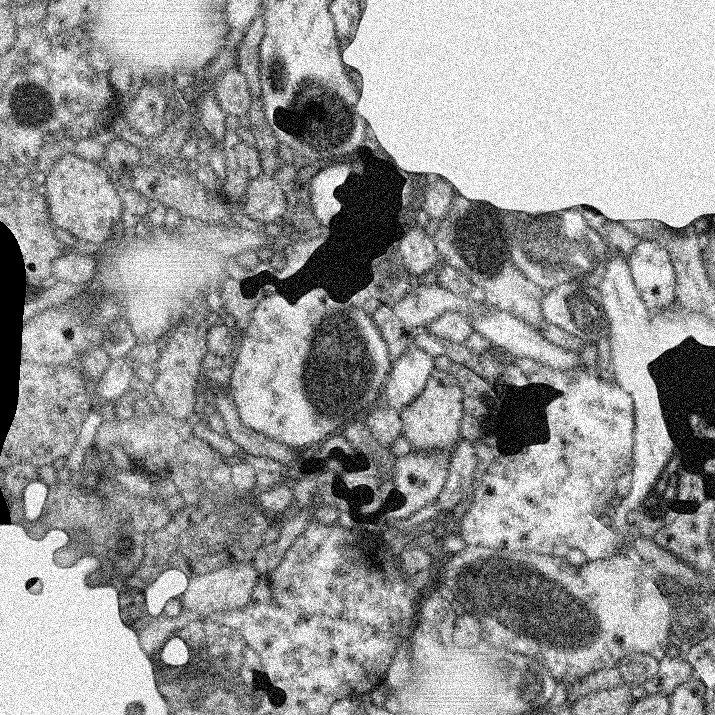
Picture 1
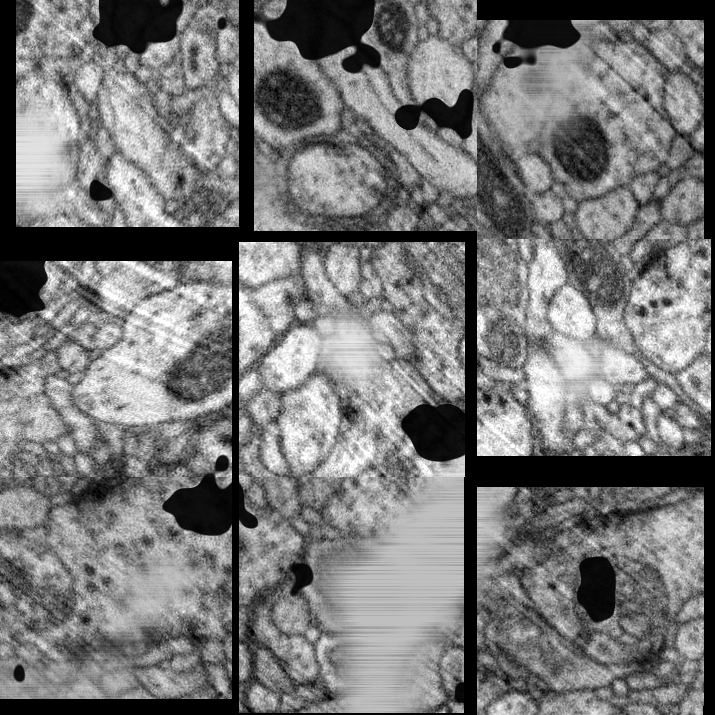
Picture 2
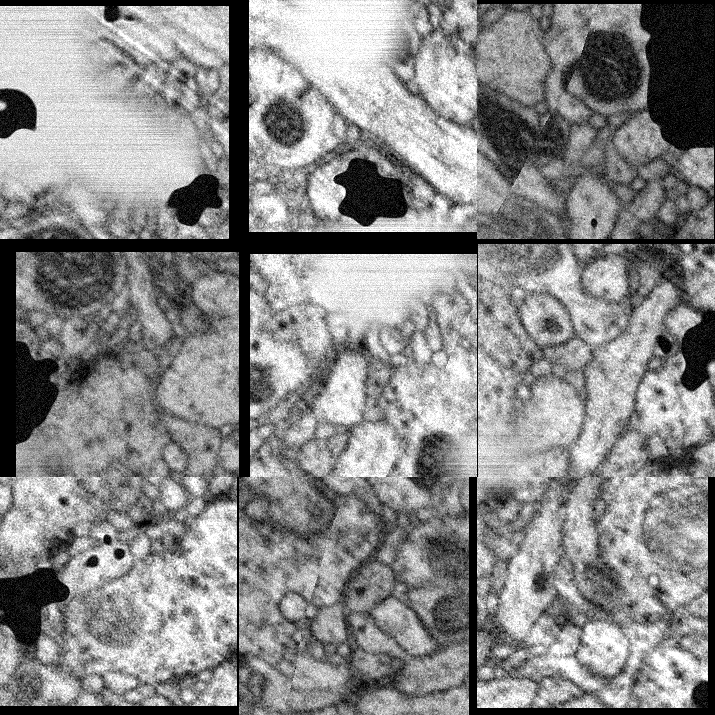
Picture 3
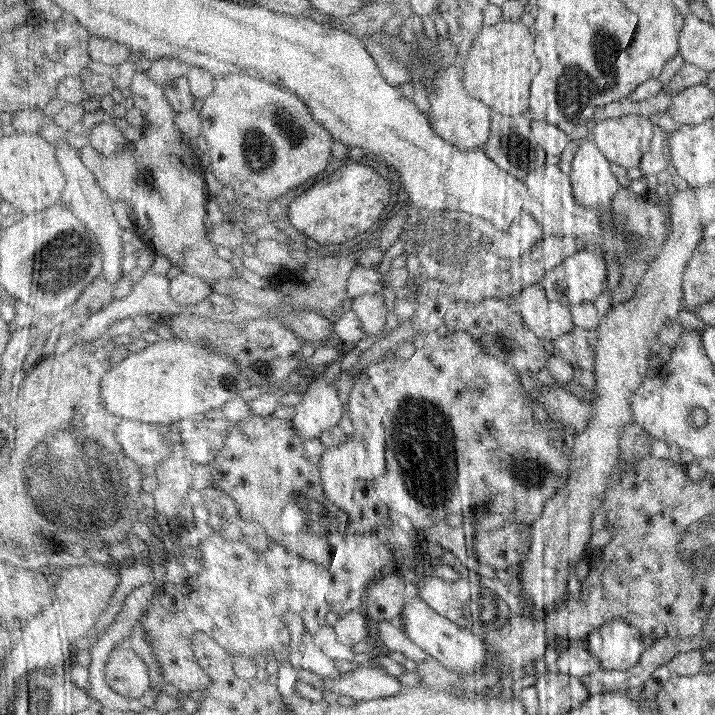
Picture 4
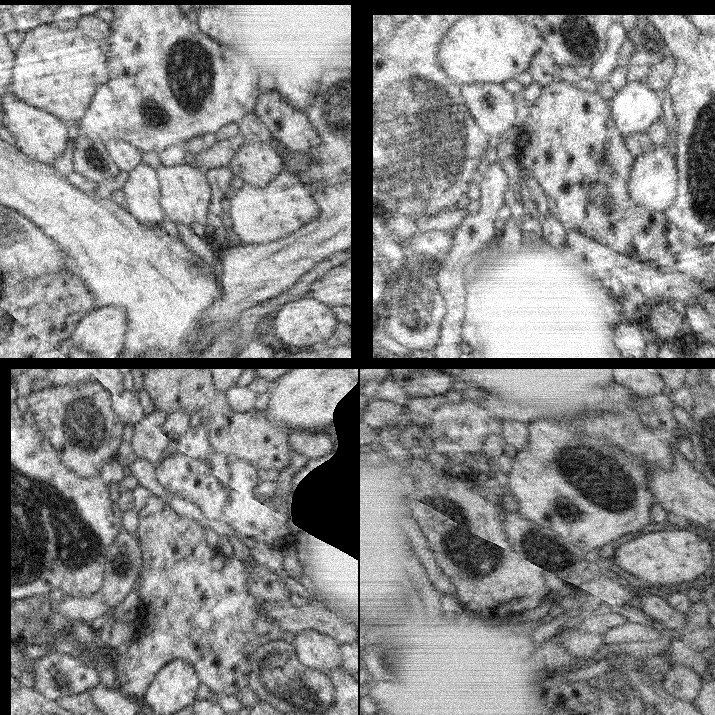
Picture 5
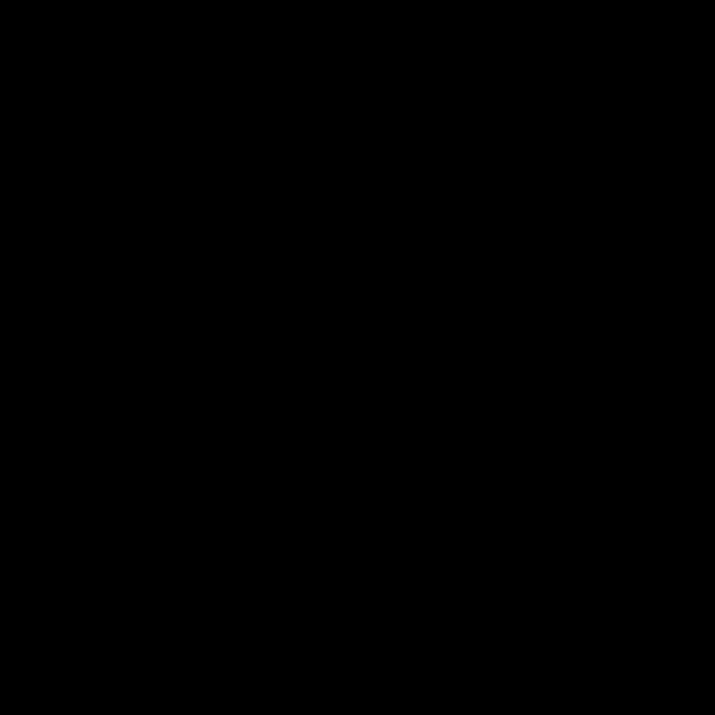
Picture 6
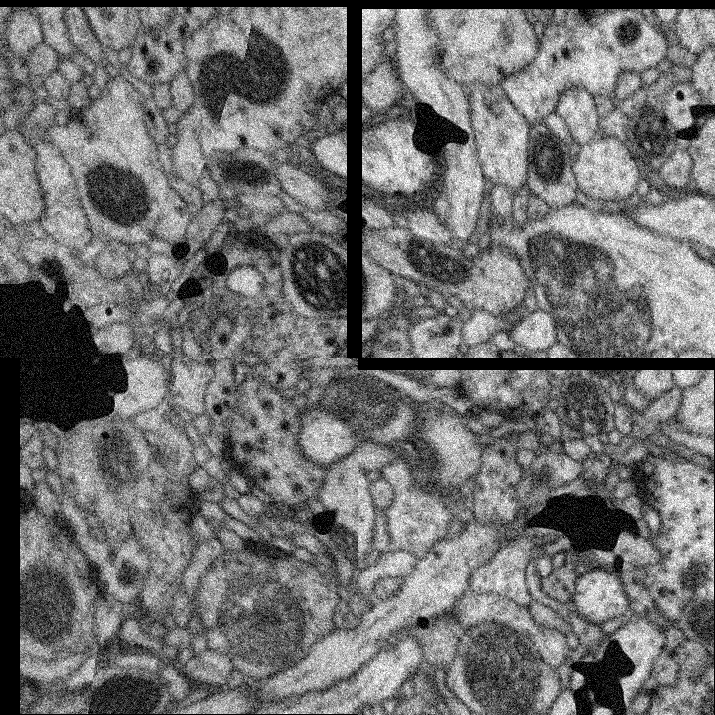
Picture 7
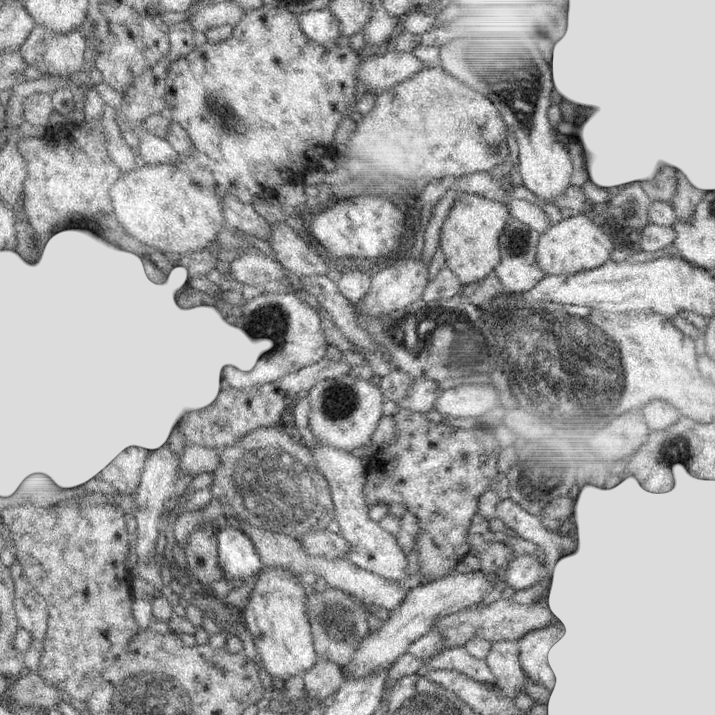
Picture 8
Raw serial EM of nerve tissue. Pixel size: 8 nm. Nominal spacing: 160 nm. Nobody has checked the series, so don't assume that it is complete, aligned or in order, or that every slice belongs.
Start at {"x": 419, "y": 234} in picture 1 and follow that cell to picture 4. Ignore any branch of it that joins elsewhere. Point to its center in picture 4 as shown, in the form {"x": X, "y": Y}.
{"x": 371, "y": 307}

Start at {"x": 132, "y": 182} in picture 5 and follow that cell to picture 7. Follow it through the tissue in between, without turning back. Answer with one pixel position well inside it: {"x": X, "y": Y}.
{"x": 579, "y": 109}

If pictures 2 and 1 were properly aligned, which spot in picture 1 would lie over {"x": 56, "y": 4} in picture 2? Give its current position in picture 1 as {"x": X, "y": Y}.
{"x": 78, "y": 96}

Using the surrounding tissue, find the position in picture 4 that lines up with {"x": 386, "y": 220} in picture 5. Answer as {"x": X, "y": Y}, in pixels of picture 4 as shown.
{"x": 66, "y": 555}

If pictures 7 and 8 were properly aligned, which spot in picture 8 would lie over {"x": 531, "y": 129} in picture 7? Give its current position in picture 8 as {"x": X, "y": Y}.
{"x": 497, "y": 208}

